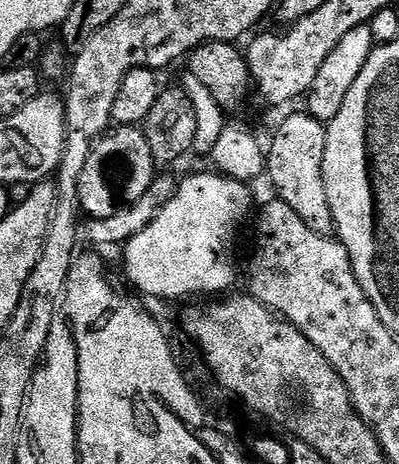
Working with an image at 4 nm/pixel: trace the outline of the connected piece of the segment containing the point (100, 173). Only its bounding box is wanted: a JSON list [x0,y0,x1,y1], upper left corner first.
[79,127,157,219]

